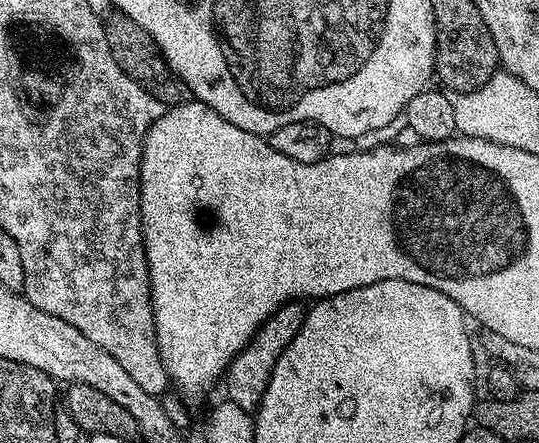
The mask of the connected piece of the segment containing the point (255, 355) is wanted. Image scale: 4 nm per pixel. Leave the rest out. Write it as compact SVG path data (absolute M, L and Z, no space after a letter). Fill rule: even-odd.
M292 300L281 308L277 308L277 312L273 312L273 316L269 316L265 320L265 324L259 326L258 332L252 336L249 344L227 366L225 375L225 383L227 382L226 401L237 404L237 408L248 412L259 409L273 368L277 364L281 352L285 352L285 348L289 348L293 336L297 336L301 332L301 324L305 324L307 312L308 307L302 301Z

